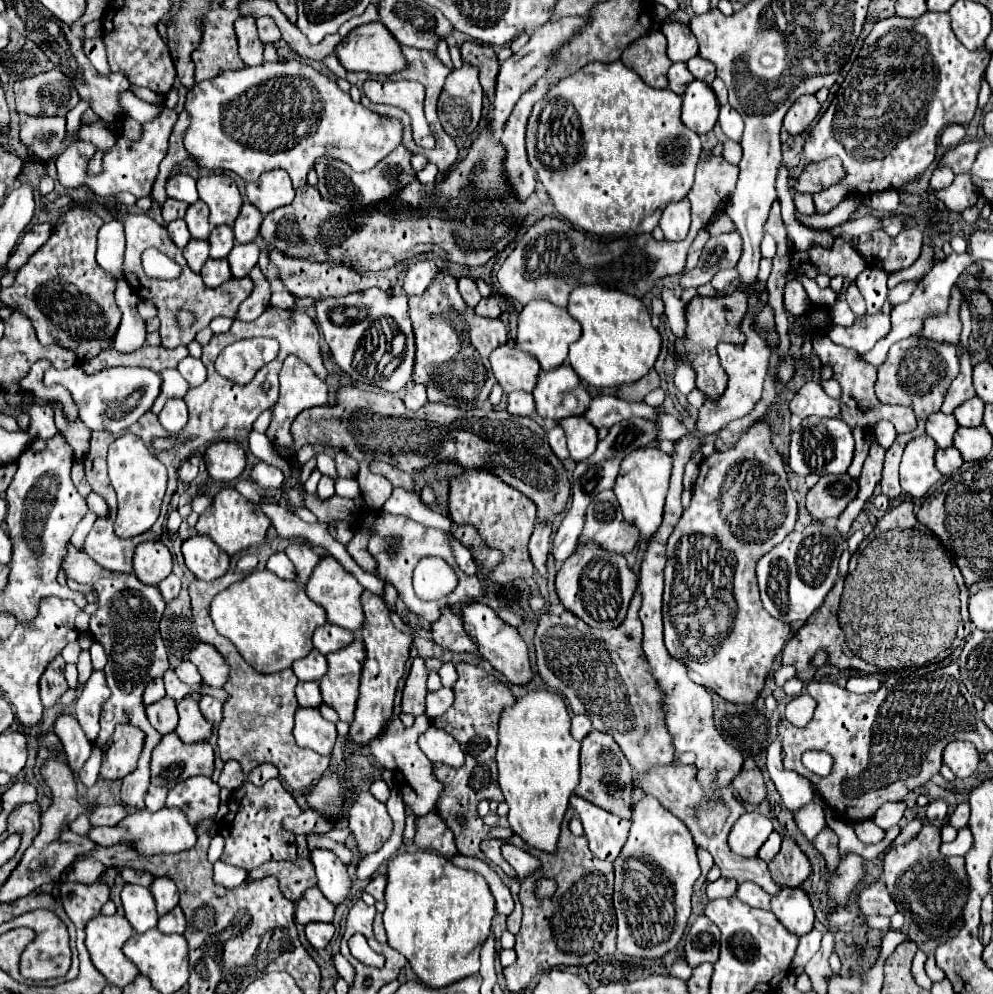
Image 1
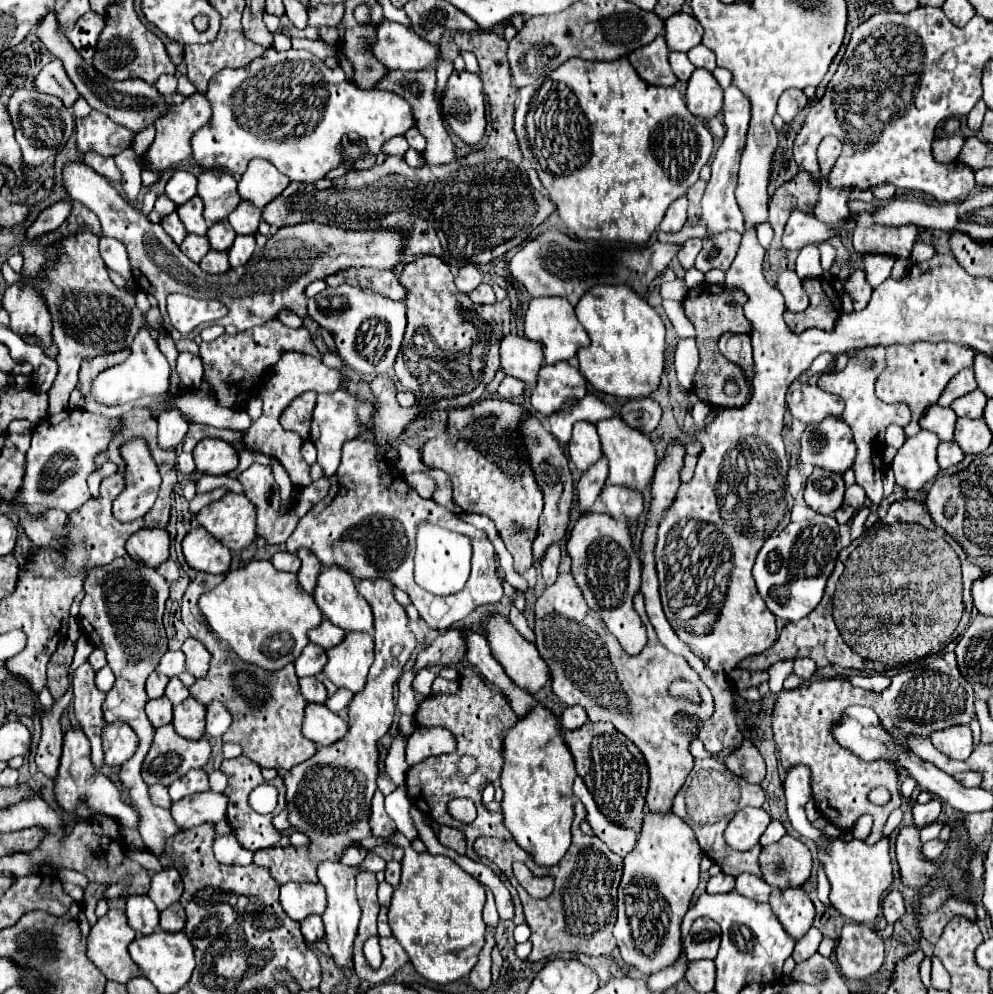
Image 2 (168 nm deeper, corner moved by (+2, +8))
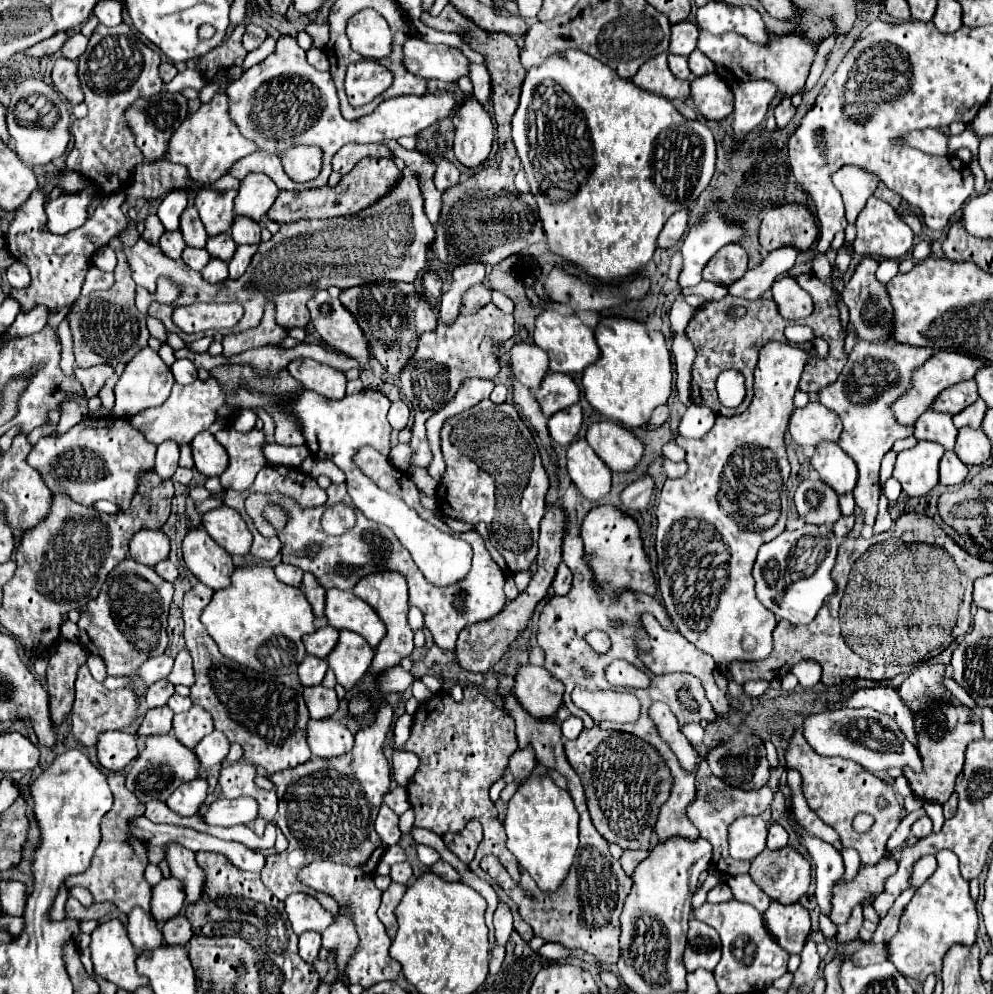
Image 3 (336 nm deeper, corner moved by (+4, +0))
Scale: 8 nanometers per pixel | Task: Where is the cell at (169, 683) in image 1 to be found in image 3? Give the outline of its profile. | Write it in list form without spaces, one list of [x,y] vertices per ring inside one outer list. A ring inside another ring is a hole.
[[[173,694],[167,702],[167,706],[173,710],[173,712],[187,712],[193,704],[191,704],[191,698],[183,698],[179,694]]]

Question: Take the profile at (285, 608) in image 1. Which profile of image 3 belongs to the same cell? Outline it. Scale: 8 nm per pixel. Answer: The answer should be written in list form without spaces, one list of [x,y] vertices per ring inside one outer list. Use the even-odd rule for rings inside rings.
[[[271,566],[237,568],[231,584],[213,594],[201,614],[201,622],[227,658],[275,676],[297,672],[305,658],[301,638],[303,634],[315,632],[315,616],[303,590],[279,582]]]

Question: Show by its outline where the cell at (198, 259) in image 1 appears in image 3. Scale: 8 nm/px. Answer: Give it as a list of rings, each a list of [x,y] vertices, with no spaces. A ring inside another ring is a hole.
[[[185,248],[183,250],[183,262],[191,268],[191,270],[203,270],[209,262],[209,254],[205,248]]]

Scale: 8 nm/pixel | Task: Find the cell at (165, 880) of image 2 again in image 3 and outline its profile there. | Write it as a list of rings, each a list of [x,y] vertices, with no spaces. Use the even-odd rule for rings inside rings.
[[[163,878],[157,886],[153,886],[151,898],[151,914],[157,922],[167,922],[177,916],[185,906],[183,884],[177,878]]]

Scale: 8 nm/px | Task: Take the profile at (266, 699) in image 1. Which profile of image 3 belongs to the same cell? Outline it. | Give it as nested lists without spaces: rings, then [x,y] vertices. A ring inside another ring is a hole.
[[[205,584],[193,586],[183,600],[185,620],[185,644],[193,658],[195,684],[191,686],[191,700],[203,706],[215,720],[215,728],[221,730],[229,742],[237,742],[243,748],[243,758],[253,766],[259,766],[267,774],[275,774],[287,768],[295,768],[311,758],[307,746],[307,722],[309,712],[303,700],[303,686],[297,674],[265,676],[229,658],[223,658],[215,640],[207,634],[199,616],[213,596],[213,590]]]

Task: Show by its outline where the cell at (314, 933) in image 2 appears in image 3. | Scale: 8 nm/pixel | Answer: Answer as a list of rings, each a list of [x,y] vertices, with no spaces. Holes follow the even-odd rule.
[[[305,932],[299,936],[299,956],[307,964],[313,964],[319,950],[321,950],[321,934],[319,932]]]

